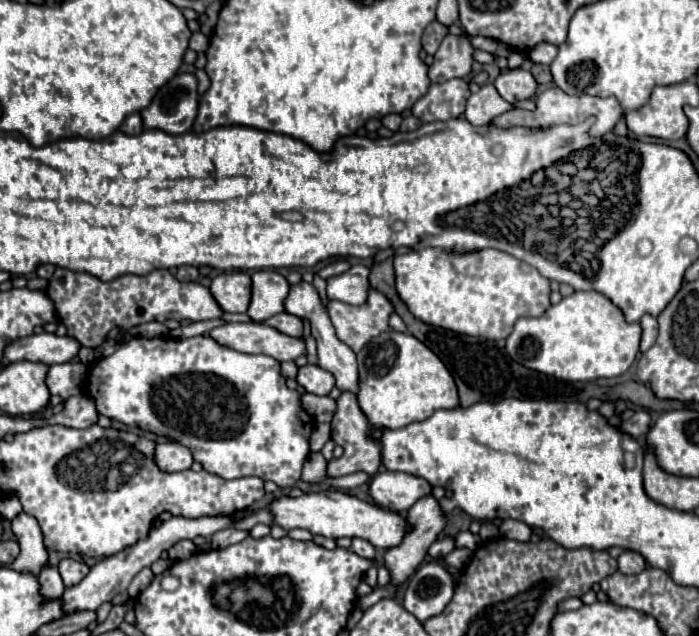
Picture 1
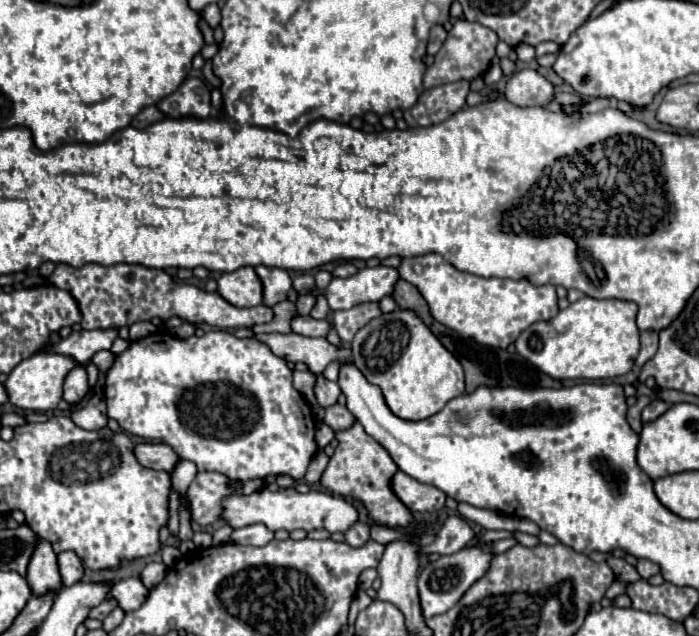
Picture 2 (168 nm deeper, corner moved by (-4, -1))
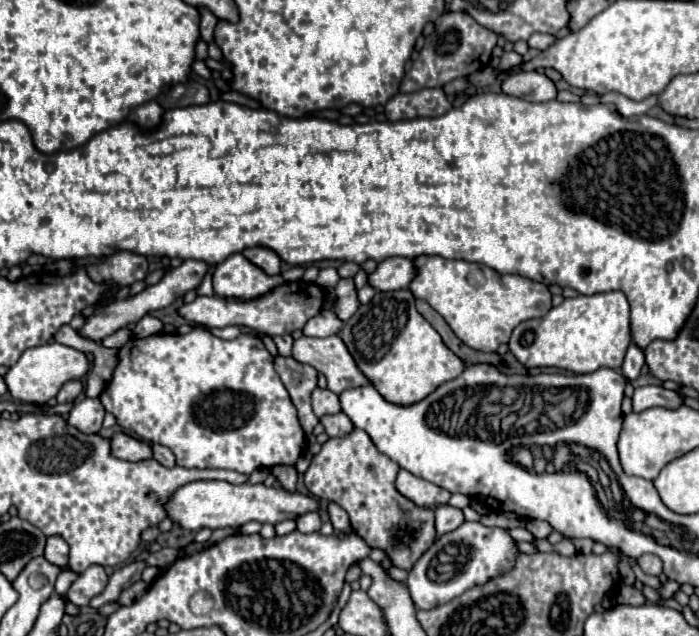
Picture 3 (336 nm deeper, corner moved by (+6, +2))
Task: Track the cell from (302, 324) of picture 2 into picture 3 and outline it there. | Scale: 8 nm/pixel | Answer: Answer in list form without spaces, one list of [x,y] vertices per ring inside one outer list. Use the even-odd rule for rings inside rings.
[[[329,310],[329,312],[321,312],[313,318],[307,320],[307,324],[303,326],[303,334],[305,336],[331,336],[331,334],[337,334],[341,330],[343,322],[337,320],[337,316]]]

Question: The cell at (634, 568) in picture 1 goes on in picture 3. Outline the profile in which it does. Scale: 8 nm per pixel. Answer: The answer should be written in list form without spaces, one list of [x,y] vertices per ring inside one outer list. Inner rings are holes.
[[[645,554],[641,558],[637,558],[637,564],[641,566],[641,570],[645,574],[651,574],[651,576],[659,576],[661,574],[661,560],[653,554]]]

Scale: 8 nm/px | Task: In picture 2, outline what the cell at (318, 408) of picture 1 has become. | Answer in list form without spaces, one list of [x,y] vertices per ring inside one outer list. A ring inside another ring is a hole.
[[[333,405],[325,409],[325,419],[323,419],[333,431],[345,431],[355,423],[355,417],[347,411],[347,407],[343,405]]]

